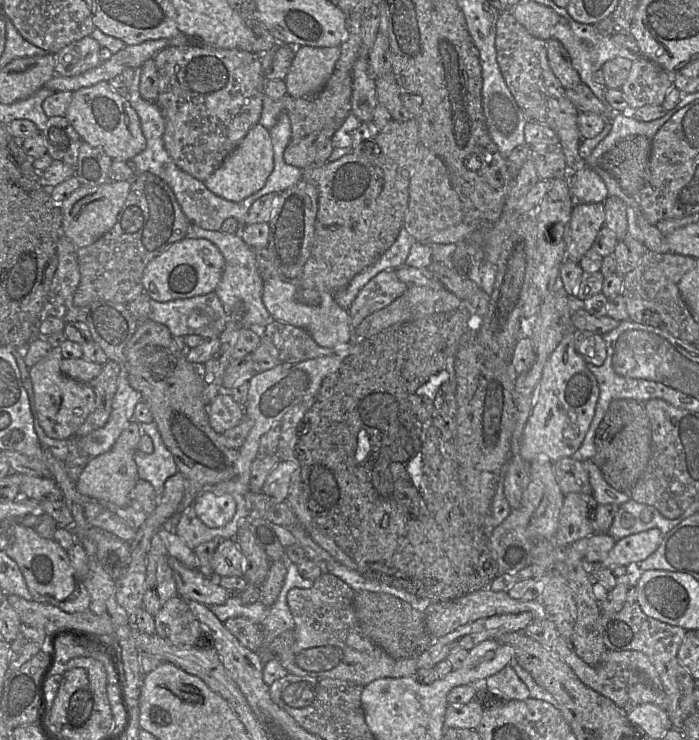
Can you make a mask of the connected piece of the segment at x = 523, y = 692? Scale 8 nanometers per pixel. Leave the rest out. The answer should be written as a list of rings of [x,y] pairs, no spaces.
[[[508,665],[488,677],[483,685],[502,700],[525,700],[530,698],[529,689]]]

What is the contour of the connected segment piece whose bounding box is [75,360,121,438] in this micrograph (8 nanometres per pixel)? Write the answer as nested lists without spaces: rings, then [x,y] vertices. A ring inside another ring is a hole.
[[[109,360],[102,365],[100,374],[89,383],[95,392],[95,409],[75,433],[76,438],[87,436],[106,424],[112,410],[120,374],[121,367],[116,362]]]

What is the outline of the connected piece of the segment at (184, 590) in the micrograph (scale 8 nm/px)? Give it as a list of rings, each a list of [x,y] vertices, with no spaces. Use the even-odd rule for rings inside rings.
[[[169,556],[168,563],[173,572],[178,595],[186,601],[194,600],[208,605],[222,605],[231,594],[215,581],[216,577],[207,577],[199,569],[191,569],[178,559]]]

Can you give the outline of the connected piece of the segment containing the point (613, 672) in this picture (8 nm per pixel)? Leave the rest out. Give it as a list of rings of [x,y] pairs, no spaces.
[[[558,637],[553,648],[548,649],[556,652],[583,684],[607,697],[624,711],[629,712],[634,707],[646,703],[667,710],[668,699],[662,688],[661,681],[654,666],[642,652],[606,650],[602,654],[601,663],[598,666],[590,666],[561,637]]]

